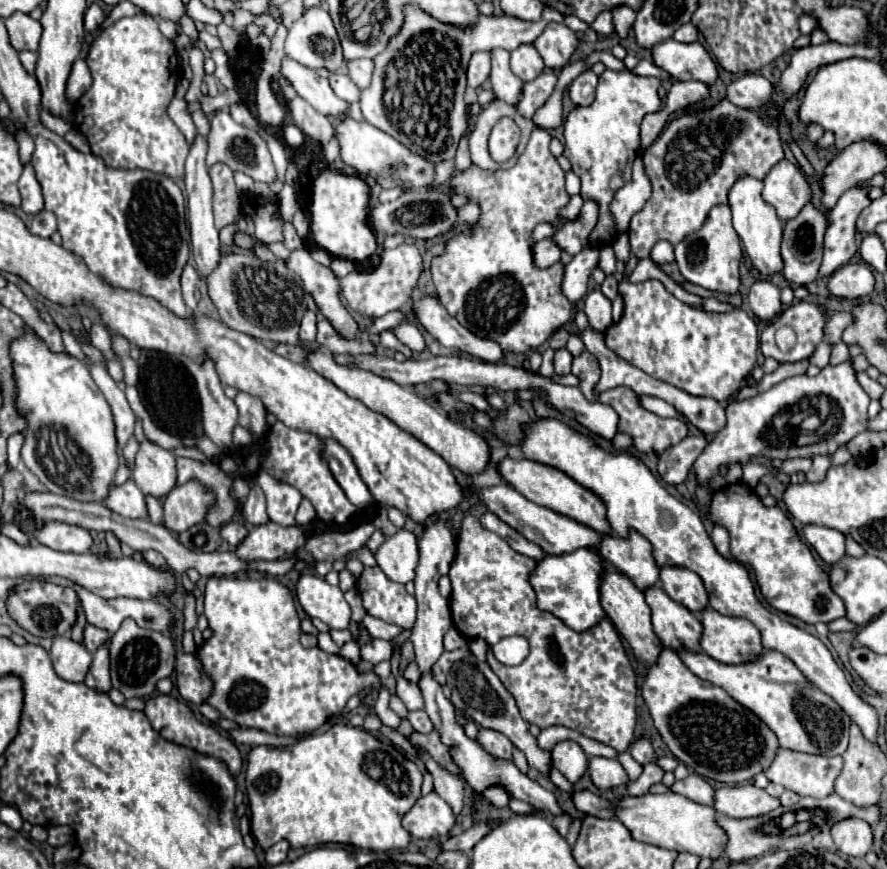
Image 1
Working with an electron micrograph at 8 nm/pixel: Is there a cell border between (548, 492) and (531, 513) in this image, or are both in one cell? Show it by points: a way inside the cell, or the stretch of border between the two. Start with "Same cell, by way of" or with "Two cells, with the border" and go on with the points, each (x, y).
Two cells, with the border (516, 489), (528, 500), (538, 504), (538, 506), (551, 508), (554, 512), (565, 516)

